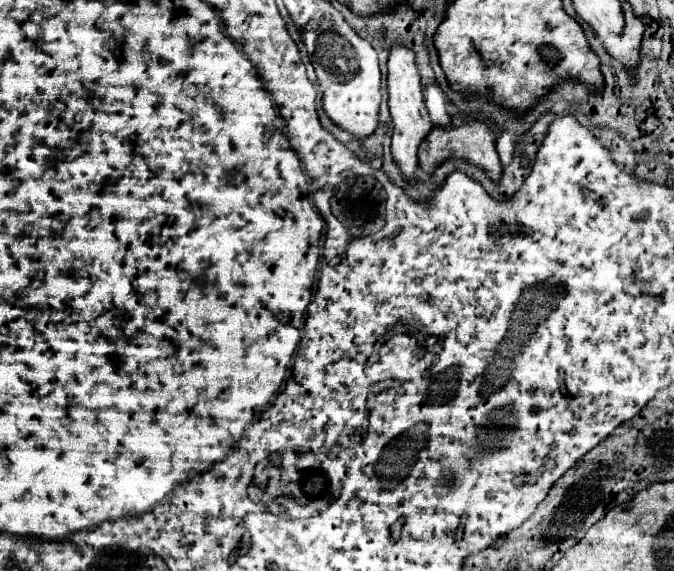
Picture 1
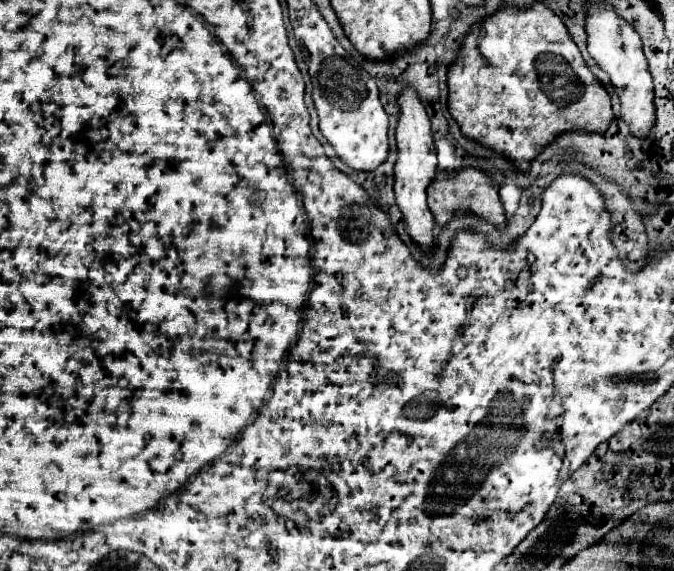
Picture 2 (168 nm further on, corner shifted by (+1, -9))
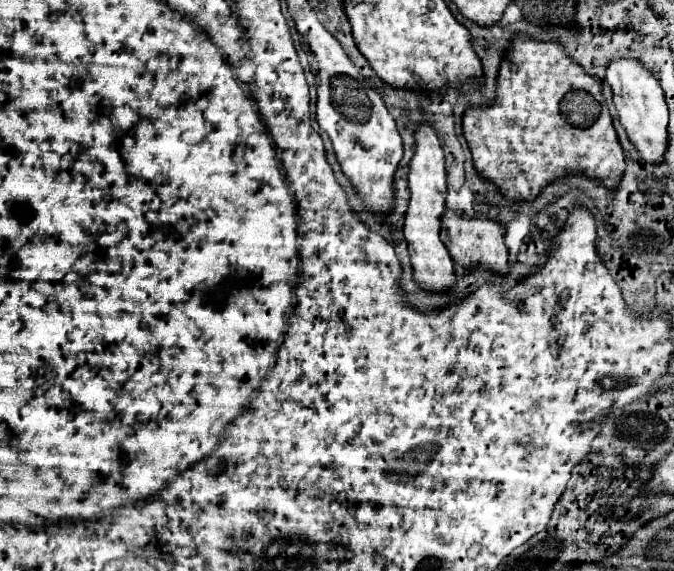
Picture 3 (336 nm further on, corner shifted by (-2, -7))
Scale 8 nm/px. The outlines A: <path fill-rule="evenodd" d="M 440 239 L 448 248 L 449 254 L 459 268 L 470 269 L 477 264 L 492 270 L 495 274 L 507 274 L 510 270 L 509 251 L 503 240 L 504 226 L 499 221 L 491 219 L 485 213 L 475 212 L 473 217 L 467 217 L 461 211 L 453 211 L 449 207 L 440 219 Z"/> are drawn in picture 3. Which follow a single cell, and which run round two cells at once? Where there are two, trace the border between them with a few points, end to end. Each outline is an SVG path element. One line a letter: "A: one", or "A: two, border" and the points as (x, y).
A: one

